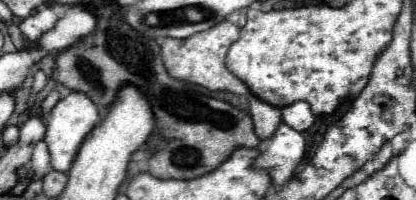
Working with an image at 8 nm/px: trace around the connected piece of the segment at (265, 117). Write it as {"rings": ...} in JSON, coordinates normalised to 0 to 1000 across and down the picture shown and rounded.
{"rings":[[[611,470],[596,480],[601,510],[601,570],[615,630],[615,670],[620,690],[649,690],[663,650],[663,630],[678,610],[673,600],[673,550],[625,490],[615,490]]]}

